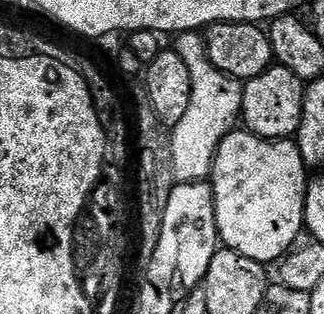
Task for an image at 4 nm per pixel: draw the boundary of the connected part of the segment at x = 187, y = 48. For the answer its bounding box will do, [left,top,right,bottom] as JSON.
[170,32,243,183]

